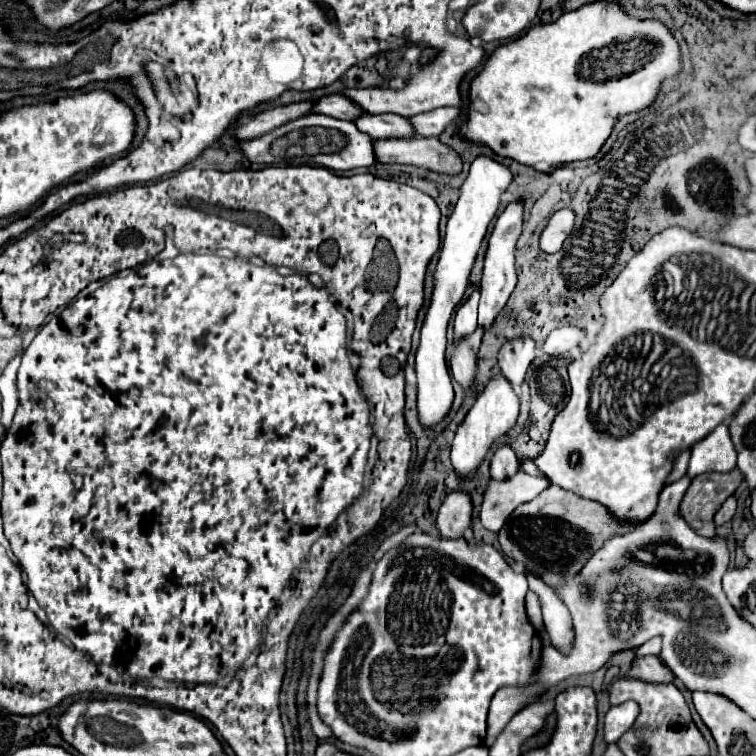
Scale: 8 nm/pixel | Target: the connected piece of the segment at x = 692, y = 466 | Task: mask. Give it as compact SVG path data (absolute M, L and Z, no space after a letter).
M719 424L701 442L691 448L689 470L715 470L729 472L737 464L737 454L729 436L729 426Z

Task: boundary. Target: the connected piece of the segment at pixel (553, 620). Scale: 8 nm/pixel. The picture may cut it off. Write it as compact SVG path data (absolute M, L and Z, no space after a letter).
M523 570L529 582L529 590L537 594L541 602L541 612L543 612L543 624L547 630L547 636L551 644L559 652L569 652L573 644L573 626L571 626L571 614L567 606L561 602L561 598L555 594L551 586L547 586L539 576Z

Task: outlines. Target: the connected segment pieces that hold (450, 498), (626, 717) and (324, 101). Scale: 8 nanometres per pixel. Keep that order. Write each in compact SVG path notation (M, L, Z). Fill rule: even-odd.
M453 490L449 492L439 508L437 514L437 528L439 534L445 538L461 538L471 528L471 496L467 492Z
M623 702L621 706L613 706L605 714L605 724L603 724L603 734L605 742L613 744L617 742L625 730L635 722L637 718L637 704L635 702Z
M329 94L313 102L311 114L325 114L339 120L353 120L357 118L357 114L363 114L363 110L349 98L343 98L339 94Z

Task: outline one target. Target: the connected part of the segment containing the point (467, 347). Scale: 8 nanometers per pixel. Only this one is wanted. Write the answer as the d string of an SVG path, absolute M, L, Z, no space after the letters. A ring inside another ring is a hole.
M477 326L475 332L455 342L455 350L451 354L451 374L463 388L469 388L473 384L481 336L483 336L483 330L481 326Z

